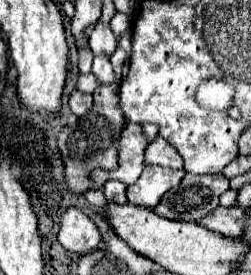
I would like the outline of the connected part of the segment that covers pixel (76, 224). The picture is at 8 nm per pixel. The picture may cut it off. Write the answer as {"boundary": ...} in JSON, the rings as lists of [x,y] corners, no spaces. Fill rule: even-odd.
{"boundary":[[[69,207],[61,217],[57,239],[67,251],[85,255],[97,249],[101,241],[101,233],[97,225],[81,209]]]}

